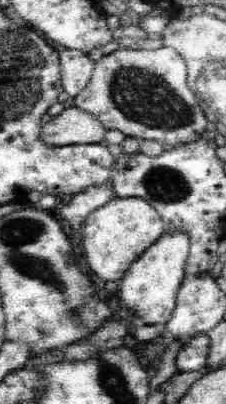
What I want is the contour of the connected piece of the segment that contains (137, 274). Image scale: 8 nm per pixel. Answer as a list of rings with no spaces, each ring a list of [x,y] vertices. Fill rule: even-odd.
[[[183,232],[165,234],[151,244],[145,252],[125,271],[121,283],[116,291],[120,298],[120,306],[128,313],[135,313],[144,324],[165,324],[177,304],[177,291],[183,280],[187,278],[185,266],[189,256],[190,237]]]

